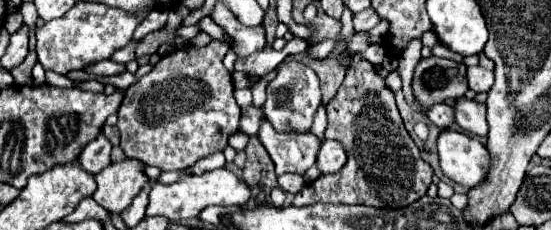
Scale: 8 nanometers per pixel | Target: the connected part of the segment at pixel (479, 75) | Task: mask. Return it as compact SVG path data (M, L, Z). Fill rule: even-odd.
M476 65L476 67L468 67L468 85L472 91L480 93L480 91L488 91L494 83L494 73Z

